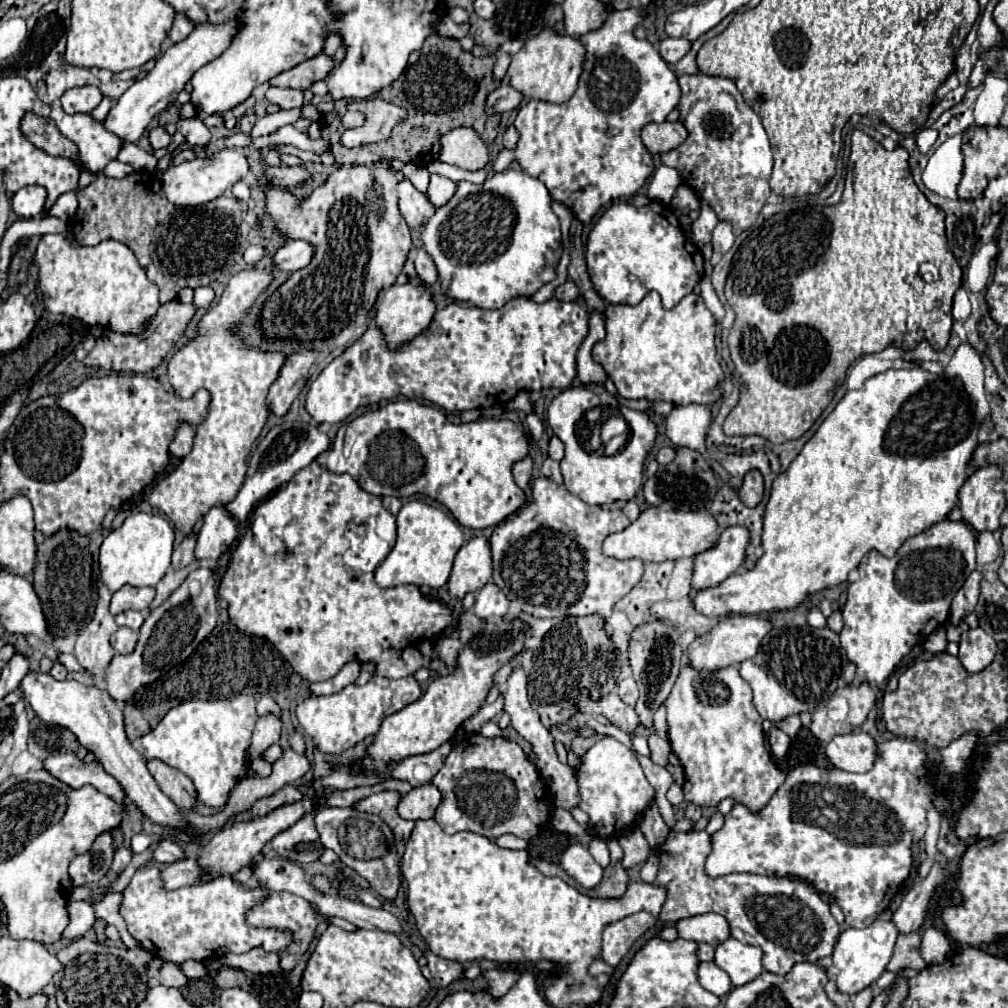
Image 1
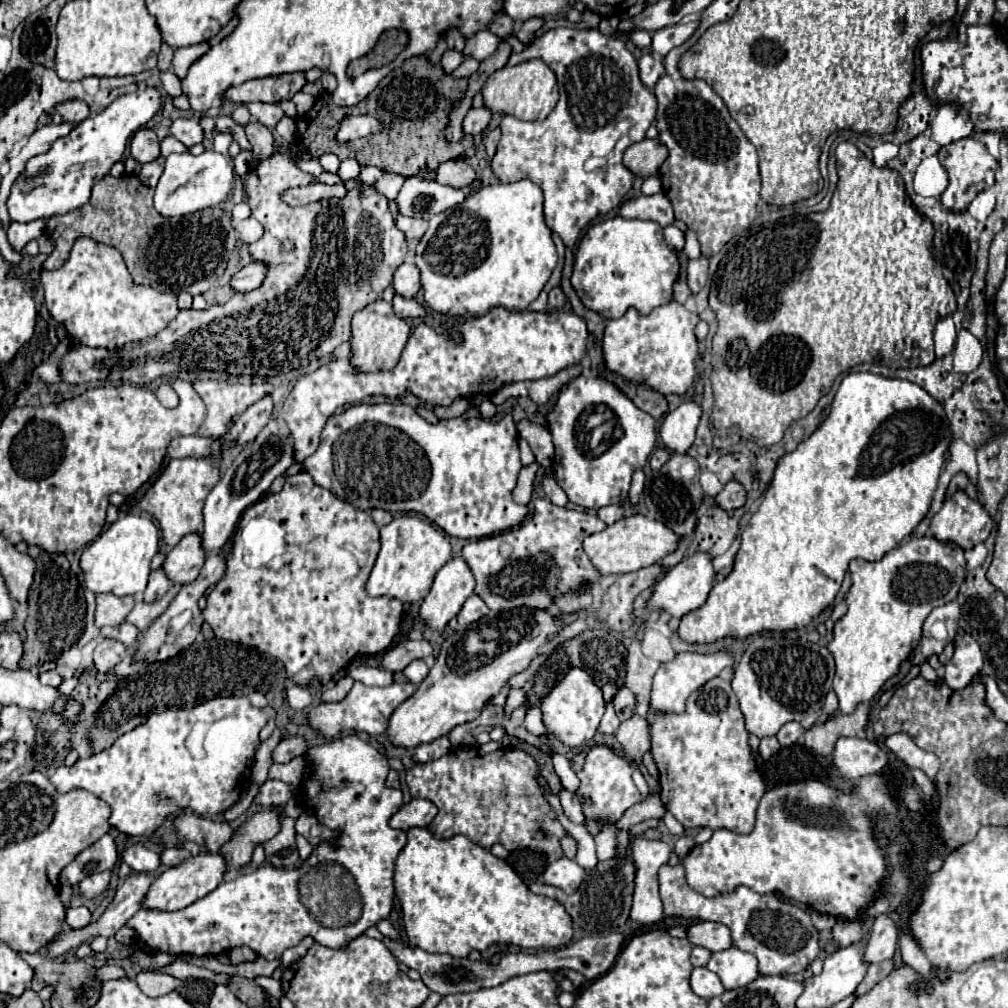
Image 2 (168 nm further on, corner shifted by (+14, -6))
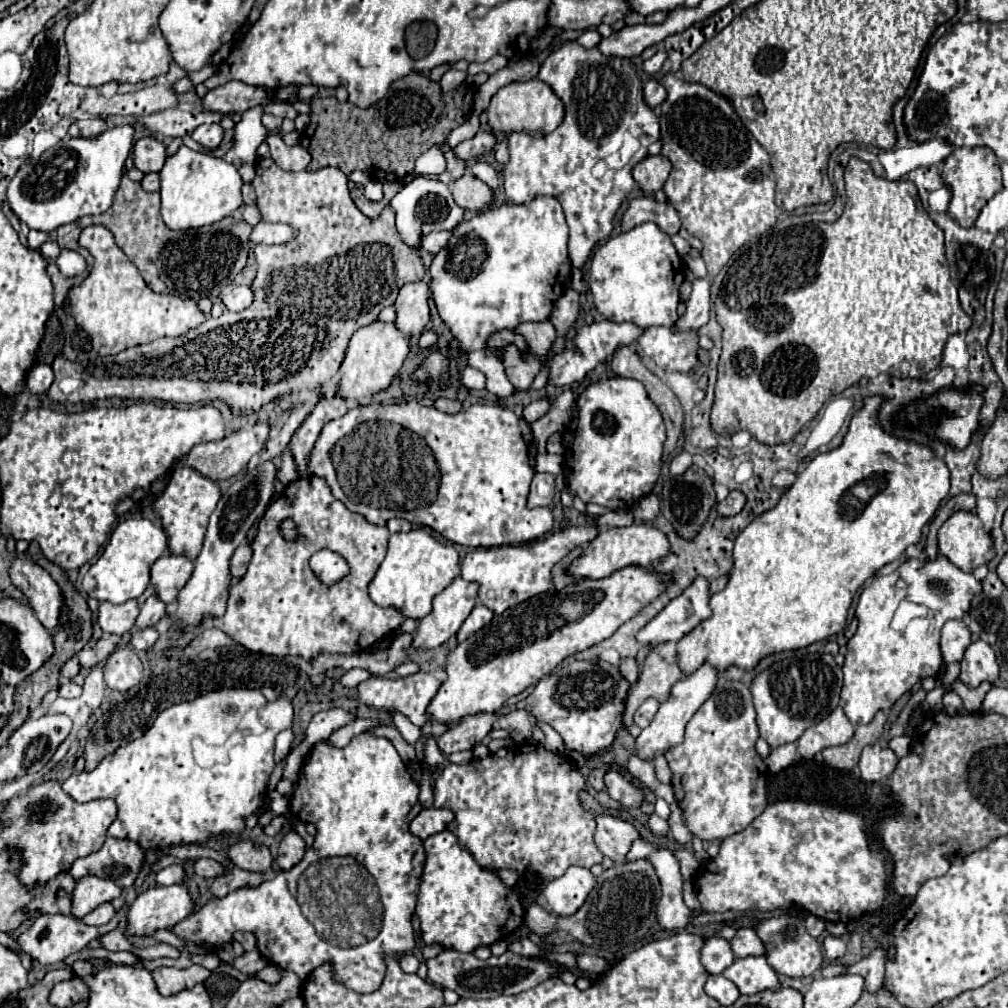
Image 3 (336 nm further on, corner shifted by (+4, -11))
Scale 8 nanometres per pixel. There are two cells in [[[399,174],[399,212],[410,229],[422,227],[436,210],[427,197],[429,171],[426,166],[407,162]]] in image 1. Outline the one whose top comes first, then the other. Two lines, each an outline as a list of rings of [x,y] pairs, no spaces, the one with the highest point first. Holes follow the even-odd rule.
[[[414,162],[403,163],[400,176],[410,180],[416,190],[427,195],[429,185],[429,171],[426,166],[418,166]]]
[[[400,176],[397,186],[399,194],[399,212],[410,227],[422,227],[429,218],[431,218],[436,210],[432,206],[427,195],[422,194],[414,188],[410,180]]]

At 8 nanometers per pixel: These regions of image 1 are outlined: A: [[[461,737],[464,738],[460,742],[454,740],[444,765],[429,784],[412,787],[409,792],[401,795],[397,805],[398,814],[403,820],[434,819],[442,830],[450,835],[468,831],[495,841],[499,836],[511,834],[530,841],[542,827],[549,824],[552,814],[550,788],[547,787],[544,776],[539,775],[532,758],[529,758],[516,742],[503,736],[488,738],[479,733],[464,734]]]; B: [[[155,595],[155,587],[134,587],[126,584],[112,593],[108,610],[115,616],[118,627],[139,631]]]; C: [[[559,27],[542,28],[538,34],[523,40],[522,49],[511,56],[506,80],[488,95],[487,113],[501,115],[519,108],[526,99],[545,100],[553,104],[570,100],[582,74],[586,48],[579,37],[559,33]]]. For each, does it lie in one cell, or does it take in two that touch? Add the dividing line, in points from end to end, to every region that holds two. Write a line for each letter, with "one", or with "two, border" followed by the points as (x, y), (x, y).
A: two, border (430, 783), (441, 795), (433, 818)
B: two, border (145, 612), (138, 609), (126, 609), (120, 611), (115, 616)
C: two, border (505, 80), (516, 88), (526, 98)

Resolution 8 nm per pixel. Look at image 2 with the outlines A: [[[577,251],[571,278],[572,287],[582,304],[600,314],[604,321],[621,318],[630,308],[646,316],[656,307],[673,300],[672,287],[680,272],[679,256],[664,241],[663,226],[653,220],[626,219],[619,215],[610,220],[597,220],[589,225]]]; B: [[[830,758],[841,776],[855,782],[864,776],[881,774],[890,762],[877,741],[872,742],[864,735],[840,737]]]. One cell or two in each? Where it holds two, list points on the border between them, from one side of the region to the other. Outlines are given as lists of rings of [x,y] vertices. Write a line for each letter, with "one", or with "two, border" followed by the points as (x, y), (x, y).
A: one
B: one

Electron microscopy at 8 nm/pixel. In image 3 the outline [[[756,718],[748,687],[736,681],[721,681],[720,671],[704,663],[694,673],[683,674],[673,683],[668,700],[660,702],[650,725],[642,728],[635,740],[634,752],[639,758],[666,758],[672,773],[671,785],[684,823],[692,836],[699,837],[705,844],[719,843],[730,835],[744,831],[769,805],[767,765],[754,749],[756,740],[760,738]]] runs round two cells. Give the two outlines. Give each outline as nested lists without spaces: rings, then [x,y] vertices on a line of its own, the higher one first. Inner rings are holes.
[[[704,663],[690,675],[683,674],[682,678],[673,683],[668,700],[660,702],[657,714],[654,714],[650,725],[642,728],[641,733],[637,736],[635,754],[639,755],[639,758],[654,760],[657,756],[663,756],[670,747],[682,743],[686,724],[694,713],[702,707],[702,704],[709,699],[710,694],[720,681],[720,671],[708,663]]]
[[[722,680],[686,724],[682,743],[670,747],[663,754],[670,766],[671,785],[684,823],[692,836],[699,837],[705,844],[719,843],[730,835],[744,831],[769,805],[767,765],[754,749],[756,740],[760,738],[756,718],[757,713],[748,687],[744,683]]]

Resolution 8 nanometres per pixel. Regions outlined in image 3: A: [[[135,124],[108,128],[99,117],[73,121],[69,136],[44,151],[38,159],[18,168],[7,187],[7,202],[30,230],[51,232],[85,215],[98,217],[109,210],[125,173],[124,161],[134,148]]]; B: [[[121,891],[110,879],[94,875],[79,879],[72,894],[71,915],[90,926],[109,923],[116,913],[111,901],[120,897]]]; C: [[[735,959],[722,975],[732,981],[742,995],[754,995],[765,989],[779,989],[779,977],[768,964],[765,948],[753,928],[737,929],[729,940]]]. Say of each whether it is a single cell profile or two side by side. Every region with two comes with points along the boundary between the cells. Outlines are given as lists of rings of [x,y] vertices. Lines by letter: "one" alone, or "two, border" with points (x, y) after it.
A: two, border (107, 128), (93, 136), (69, 136)
B: two, border (110, 903), (104, 902), (96, 906), (80, 919)
C: two, border (764, 955), (749, 955), (735, 958)

